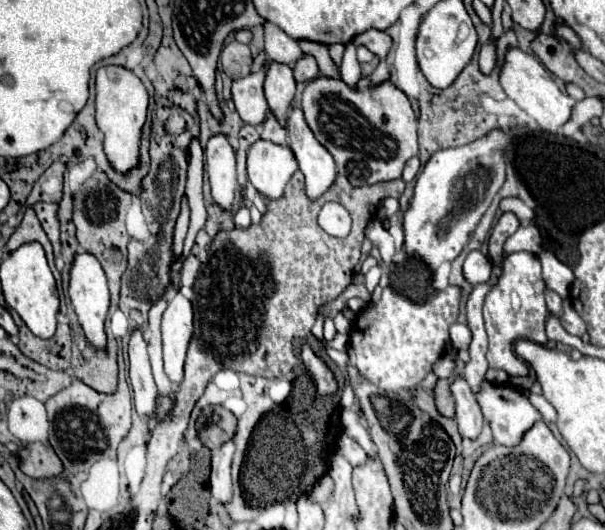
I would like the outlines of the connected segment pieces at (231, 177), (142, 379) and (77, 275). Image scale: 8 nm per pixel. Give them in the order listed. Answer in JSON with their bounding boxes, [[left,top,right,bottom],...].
[[205,134,239,212],[129,330,157,418],[69,250,109,350]]

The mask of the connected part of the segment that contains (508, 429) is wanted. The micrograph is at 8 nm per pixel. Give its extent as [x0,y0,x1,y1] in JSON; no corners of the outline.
[475,382,541,446]

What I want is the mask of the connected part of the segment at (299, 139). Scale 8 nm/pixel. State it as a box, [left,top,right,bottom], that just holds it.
[287,108,337,200]

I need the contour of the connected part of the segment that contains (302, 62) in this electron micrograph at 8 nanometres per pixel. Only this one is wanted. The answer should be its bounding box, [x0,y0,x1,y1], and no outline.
[293,54,319,82]

